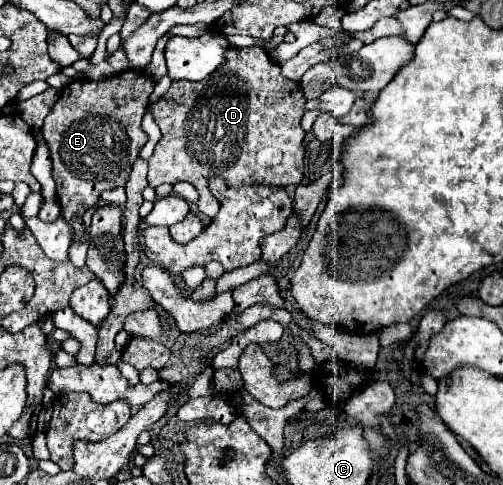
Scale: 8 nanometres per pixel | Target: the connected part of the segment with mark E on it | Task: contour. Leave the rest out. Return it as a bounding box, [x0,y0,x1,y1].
[42,69,154,235]

